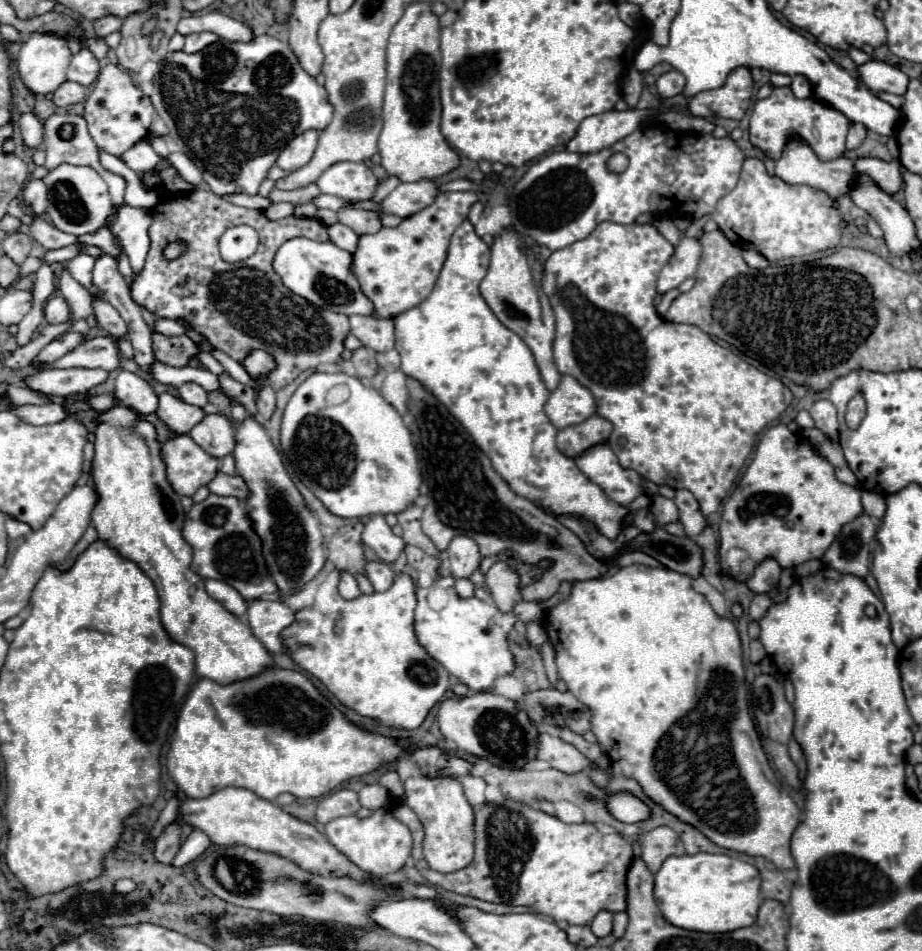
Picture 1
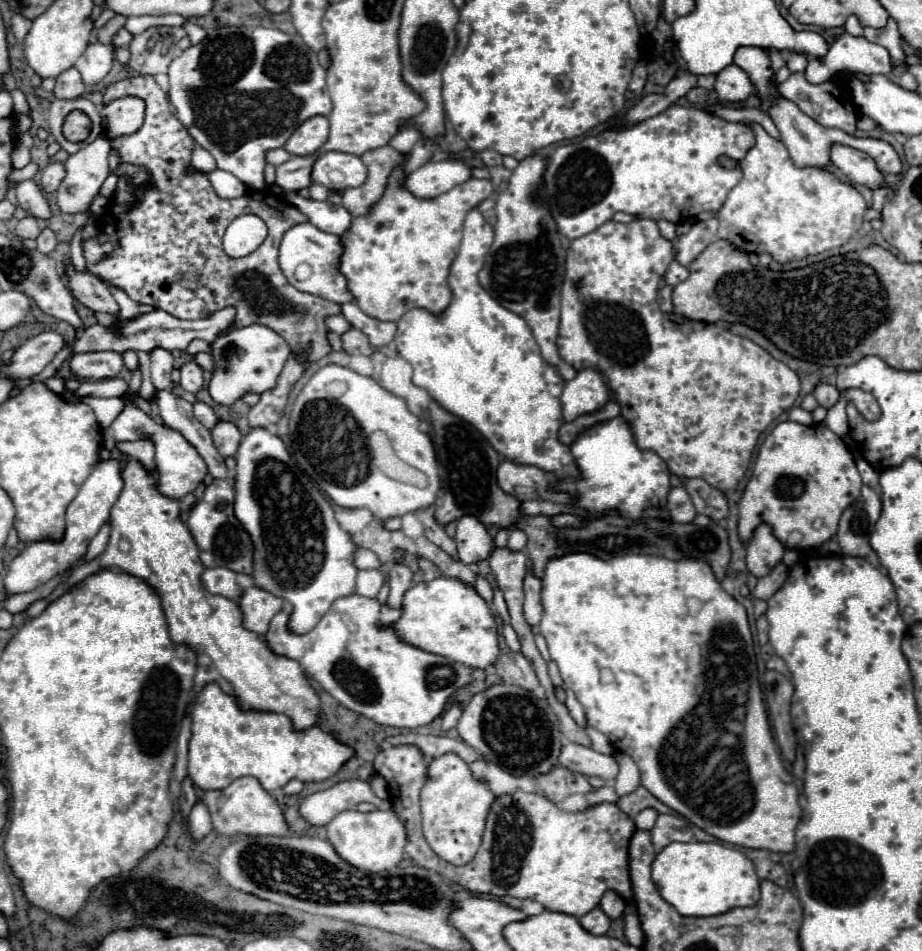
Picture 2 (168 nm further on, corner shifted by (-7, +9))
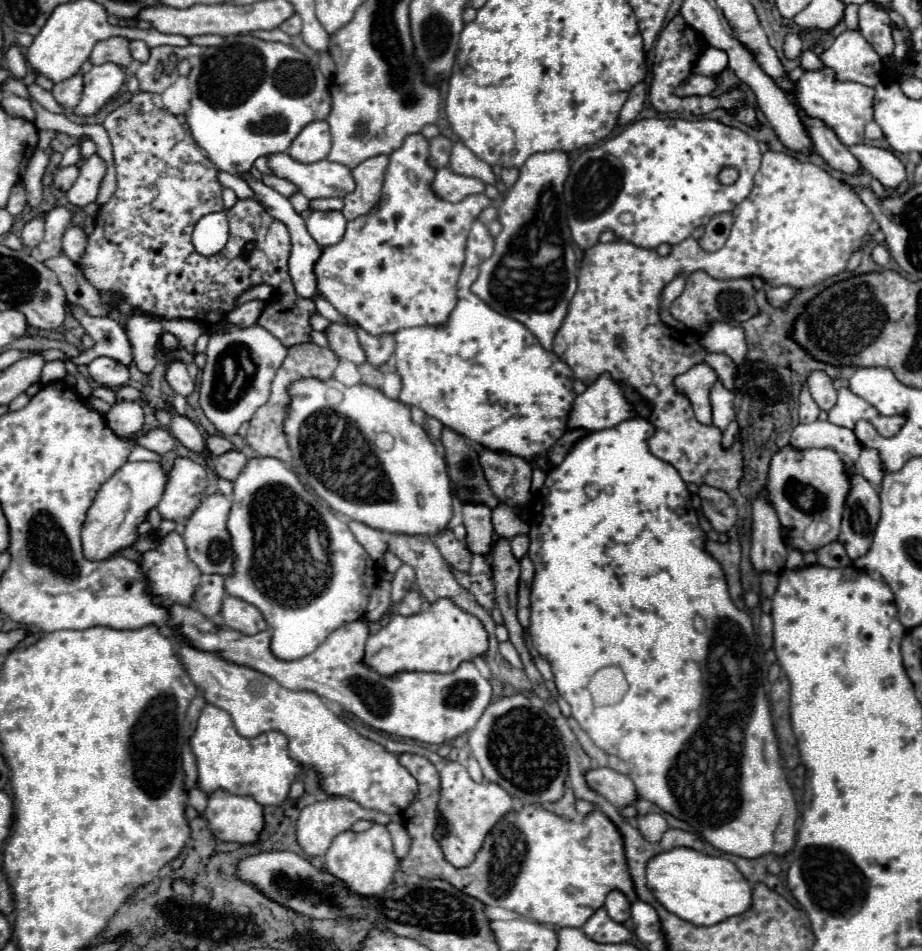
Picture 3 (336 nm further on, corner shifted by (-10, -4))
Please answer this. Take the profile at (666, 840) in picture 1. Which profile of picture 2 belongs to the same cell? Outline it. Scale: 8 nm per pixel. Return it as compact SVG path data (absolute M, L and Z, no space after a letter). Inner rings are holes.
M659 815L655 827L651 829L653 847L659 853L673 841L693 841L691 825L681 815Z

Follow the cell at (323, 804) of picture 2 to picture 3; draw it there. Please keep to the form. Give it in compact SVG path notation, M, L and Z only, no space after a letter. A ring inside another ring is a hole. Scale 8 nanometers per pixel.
M332 796L332 798L324 800L324 802L314 802L314 804L306 806L306 808L302 808L302 812L298 816L298 822L296 822L298 844L302 846L302 850L308 856L322 856L328 850L332 838L338 836L344 830L350 830L356 820L372 820L376 824L390 824L392 822L392 818L388 814L384 814L384 812L366 810L358 802L354 802L354 800L346 798L346 796Z

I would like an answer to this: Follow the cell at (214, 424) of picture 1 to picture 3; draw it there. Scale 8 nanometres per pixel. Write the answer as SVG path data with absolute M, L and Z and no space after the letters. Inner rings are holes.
M228 450L220 456L214 456L214 470L220 478L226 480L236 480L244 464L246 464L246 456L240 450Z

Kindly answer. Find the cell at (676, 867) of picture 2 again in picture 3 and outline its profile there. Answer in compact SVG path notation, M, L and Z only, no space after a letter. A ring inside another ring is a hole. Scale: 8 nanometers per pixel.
M672 848L656 854L646 868L648 888L656 900L672 914L694 926L714 926L730 916L738 916L752 906L752 886L740 870L726 858L708 856L692 848Z

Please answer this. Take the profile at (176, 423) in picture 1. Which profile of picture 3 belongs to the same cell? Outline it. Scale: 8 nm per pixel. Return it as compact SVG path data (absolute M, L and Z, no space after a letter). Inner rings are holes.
M208 436L208 442L206 442L206 446L208 446L208 450L212 452L212 454L224 454L224 452L228 452L228 450L232 450L234 446L232 446L232 442L226 438L226 436Z

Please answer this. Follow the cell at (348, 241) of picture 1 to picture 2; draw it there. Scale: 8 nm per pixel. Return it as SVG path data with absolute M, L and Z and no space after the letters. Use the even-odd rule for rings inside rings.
M287 193L285 199L295 205L303 215L307 215L309 223L313 223L317 229L333 235L343 235L351 225L351 215L341 205L331 205L327 201L315 201L315 199L303 199L295 193Z

